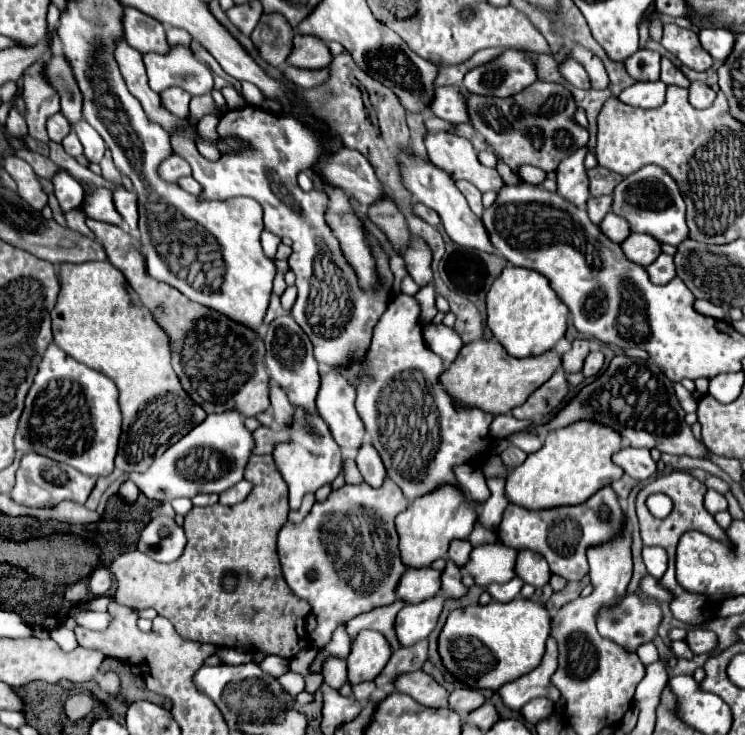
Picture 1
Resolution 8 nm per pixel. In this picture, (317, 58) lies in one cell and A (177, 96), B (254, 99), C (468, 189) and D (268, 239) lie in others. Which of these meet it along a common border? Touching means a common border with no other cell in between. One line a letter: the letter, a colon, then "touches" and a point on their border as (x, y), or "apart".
A: apart
B: apart
C: apart
D: apart

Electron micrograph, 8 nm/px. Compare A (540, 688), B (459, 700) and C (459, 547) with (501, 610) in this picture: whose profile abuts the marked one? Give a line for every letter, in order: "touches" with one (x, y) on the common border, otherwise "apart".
A: touches (531, 669)
B: touches (471, 687)
C: apart

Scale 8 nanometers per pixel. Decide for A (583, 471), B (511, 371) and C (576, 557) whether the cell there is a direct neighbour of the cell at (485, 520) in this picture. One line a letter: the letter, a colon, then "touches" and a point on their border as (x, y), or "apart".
A: touches (504, 492)
B: apart
C: touches (498, 526)

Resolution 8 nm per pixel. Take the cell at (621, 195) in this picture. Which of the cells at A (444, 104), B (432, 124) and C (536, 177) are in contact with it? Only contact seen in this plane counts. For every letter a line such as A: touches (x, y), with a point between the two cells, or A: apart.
A: apart
B: apart
C: apart

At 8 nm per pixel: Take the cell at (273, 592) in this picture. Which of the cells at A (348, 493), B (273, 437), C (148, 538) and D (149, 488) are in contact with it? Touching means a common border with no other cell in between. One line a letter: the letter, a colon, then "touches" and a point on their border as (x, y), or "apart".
A: touches (283, 575)
B: touches (260, 454)
C: touches (181, 553)
D: touches (245, 465)

